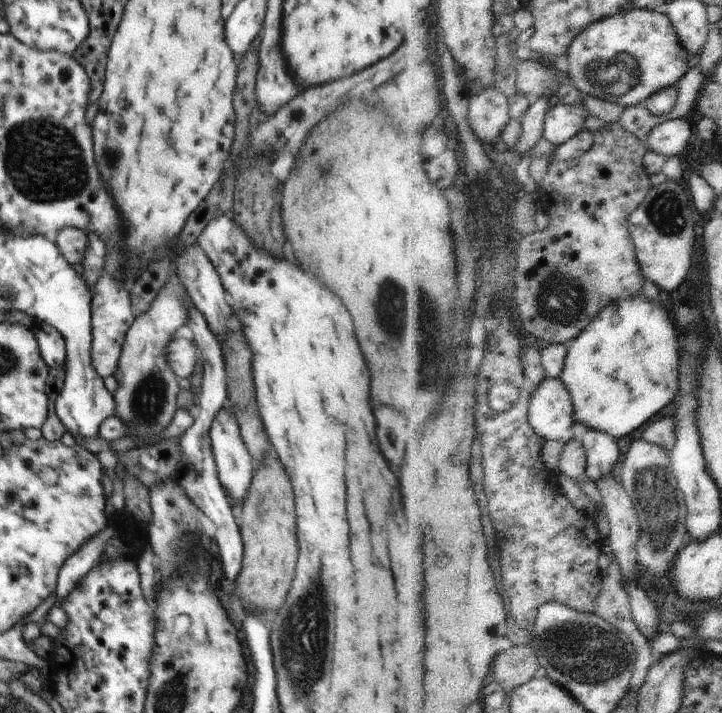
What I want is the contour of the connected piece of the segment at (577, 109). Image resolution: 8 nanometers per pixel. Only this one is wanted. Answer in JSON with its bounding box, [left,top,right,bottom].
[544,101,590,147]

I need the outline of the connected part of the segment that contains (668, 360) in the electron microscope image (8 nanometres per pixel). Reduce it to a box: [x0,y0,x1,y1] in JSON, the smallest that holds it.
[562,294,683,440]

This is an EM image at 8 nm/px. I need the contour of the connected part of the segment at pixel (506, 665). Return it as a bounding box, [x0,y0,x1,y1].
[493,644,542,694]

